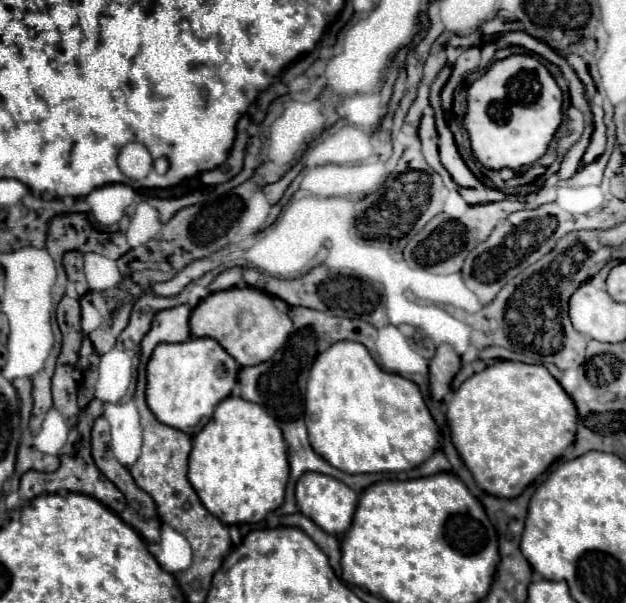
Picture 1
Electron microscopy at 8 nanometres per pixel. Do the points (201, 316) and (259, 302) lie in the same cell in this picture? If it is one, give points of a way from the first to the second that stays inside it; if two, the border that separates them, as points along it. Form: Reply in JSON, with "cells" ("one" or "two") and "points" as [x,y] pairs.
{"cells":"one","points":[[230,309]]}

